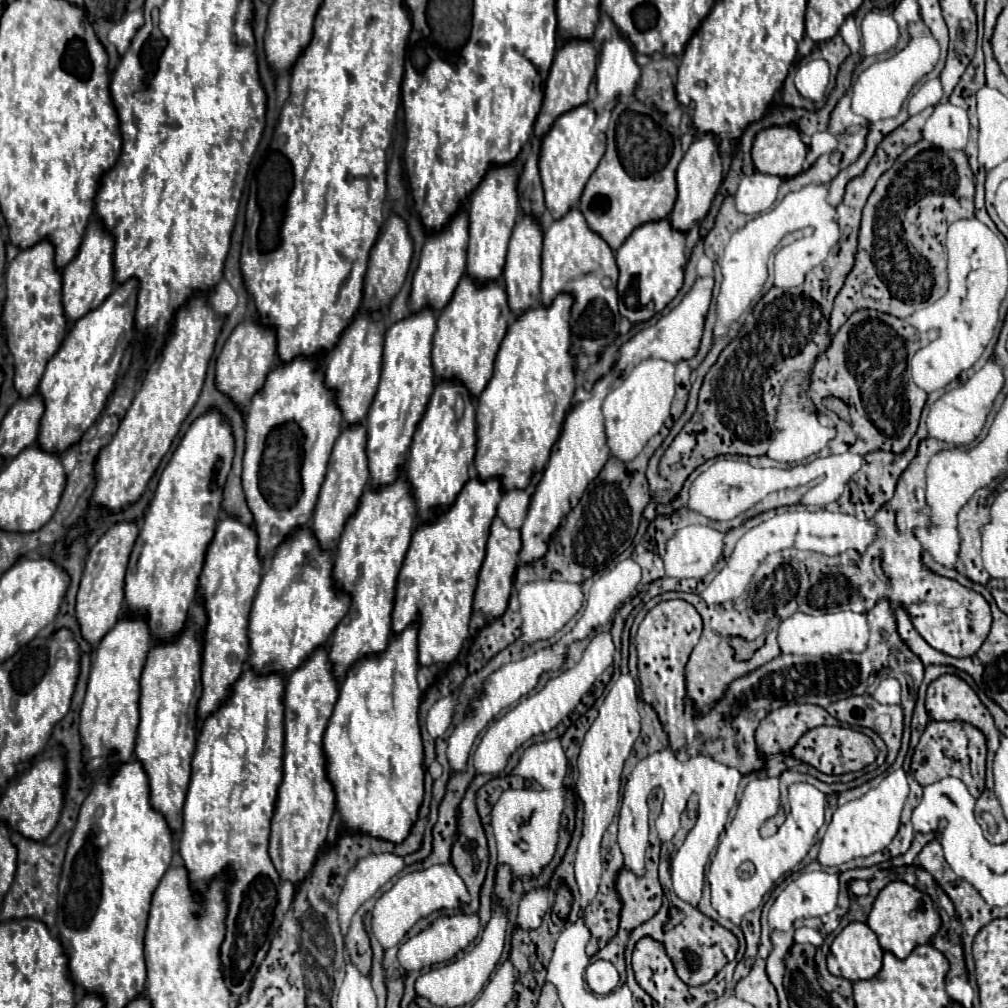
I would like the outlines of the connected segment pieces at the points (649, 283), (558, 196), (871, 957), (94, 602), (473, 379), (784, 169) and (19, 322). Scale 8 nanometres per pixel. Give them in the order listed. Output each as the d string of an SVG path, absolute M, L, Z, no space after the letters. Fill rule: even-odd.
M655 221L637 227L615 253L619 267L619 313L631 323L649 321L681 289L685 269L685 233L673 231L669 221Z
M589 105L573 109L561 115L541 141L539 173L545 189L545 205L555 221L565 217L573 207L577 207L577 203L581 201L581 191L589 181L589 175L593 175L597 163L605 153L605 135L593 133L595 117L597 115Z
M849 923L833 941L831 953L827 955L827 967L831 975L845 977L851 983L873 979L883 967L883 949L877 941L877 935L865 923Z
M115 523L103 537L95 543L91 553L87 555L87 563L83 569L81 585L77 591L77 605L75 605L75 619L81 629L81 637L91 645L97 647L97 639L113 627L113 619L121 615L123 607L123 585L125 585L125 569L137 539L137 523Z
M467 275L459 281L455 295L451 303L439 313L437 317L437 331L433 337L433 373L435 379L461 379L465 387L469 387L469 395L479 397L481 391L487 387L489 379L493 377L493 363L497 359L497 351L501 347L501 339L505 339L505 331L509 329L509 307L507 307L507 295L501 285L497 283L487 283L485 287L477 287Z
M771 127L755 137L751 153L757 171L789 179L803 171L807 149L793 127Z
M41 241L19 251L5 275L7 299L1 311L1 321L7 331L9 353L13 355L13 383L21 397L31 397L37 391L49 359L57 353L57 347L61 347L69 331L61 305L61 273L55 269L53 255L53 245L49 241Z

